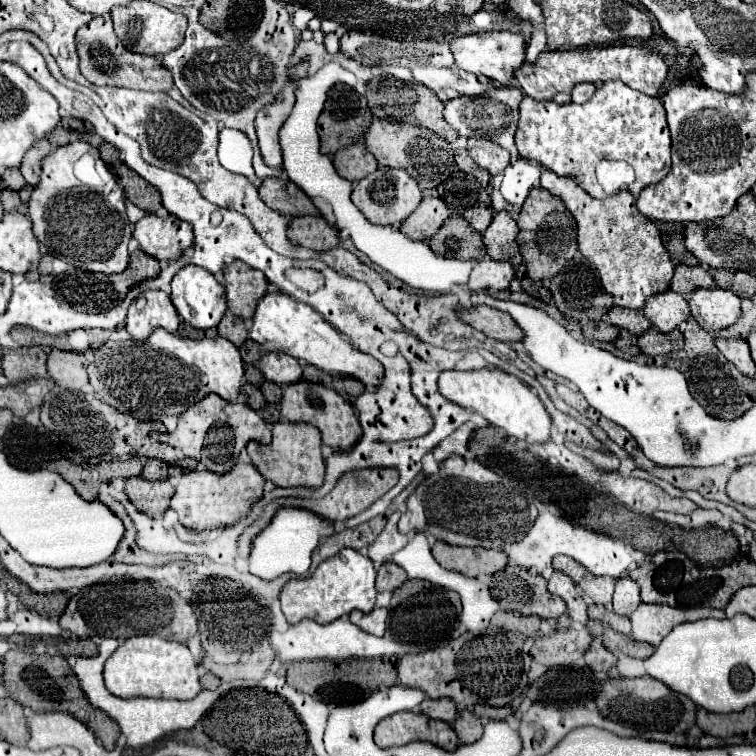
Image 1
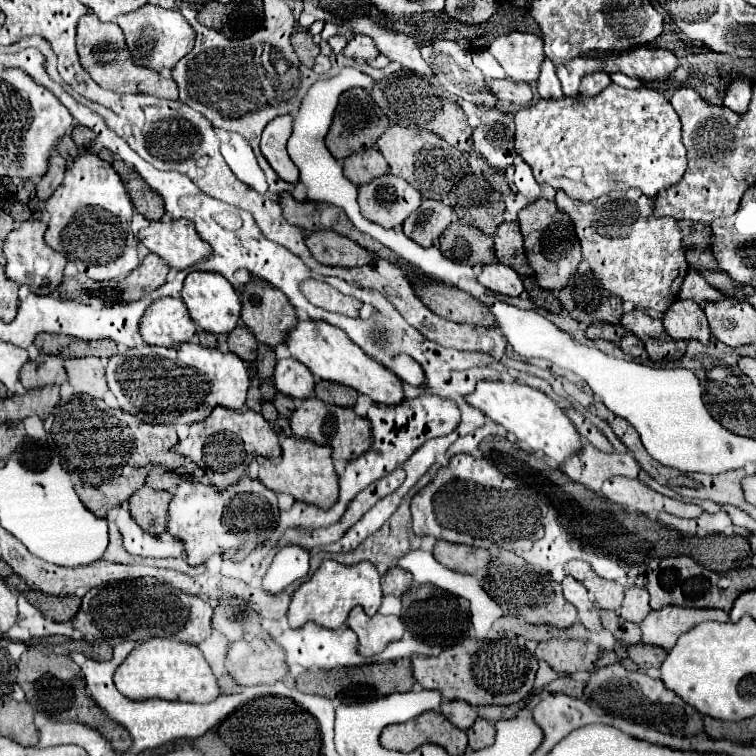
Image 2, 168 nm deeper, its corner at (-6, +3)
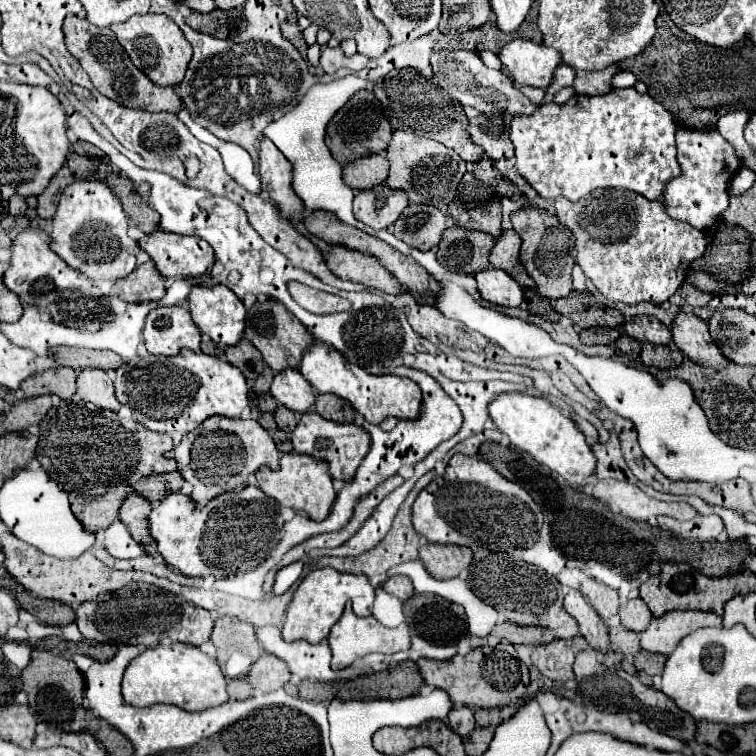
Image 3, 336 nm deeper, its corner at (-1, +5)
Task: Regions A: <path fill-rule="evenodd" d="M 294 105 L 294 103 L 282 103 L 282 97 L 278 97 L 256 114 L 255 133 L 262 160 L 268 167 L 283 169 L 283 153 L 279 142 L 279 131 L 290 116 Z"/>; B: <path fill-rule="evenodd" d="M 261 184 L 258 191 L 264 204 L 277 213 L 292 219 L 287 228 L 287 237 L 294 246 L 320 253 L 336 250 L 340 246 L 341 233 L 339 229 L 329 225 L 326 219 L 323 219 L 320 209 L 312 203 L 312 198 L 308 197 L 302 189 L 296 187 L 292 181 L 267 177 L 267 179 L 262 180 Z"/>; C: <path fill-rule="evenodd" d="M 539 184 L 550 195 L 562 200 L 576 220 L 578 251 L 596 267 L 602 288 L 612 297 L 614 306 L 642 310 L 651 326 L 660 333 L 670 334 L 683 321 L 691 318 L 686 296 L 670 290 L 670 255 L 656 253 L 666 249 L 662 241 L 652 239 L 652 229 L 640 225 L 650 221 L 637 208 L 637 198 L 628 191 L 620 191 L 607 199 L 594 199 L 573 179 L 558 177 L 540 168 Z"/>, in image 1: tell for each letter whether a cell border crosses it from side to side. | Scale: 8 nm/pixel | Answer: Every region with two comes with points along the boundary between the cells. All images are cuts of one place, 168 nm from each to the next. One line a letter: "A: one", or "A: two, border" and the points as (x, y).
A: one
B: two, border (321, 217), (304, 215), (296, 216), (292, 219)
C: two, border (669, 290), (653, 295), (640, 309)

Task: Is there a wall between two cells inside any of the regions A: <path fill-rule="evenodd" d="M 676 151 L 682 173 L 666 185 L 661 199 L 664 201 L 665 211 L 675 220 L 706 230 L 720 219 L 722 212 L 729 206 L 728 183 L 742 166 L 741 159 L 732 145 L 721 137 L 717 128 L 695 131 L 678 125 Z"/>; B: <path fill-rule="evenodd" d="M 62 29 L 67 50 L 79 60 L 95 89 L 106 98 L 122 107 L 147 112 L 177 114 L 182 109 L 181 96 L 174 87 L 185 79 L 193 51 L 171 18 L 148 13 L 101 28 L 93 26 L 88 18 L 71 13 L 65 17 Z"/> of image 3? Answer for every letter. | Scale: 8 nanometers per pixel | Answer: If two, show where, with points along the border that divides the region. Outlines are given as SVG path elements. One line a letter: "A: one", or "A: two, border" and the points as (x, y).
A: one
B: two, border (110, 27), (109, 29), (116, 37), (118, 43), (137, 68), (158, 85), (173, 87)

